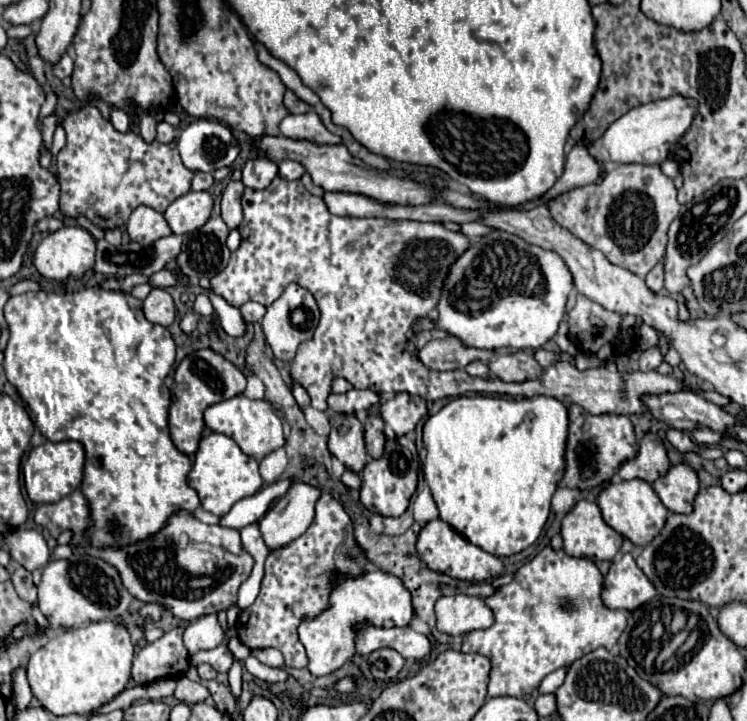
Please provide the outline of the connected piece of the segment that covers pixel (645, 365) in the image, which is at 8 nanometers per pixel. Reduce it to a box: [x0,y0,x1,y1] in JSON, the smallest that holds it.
[638,346,662,372]

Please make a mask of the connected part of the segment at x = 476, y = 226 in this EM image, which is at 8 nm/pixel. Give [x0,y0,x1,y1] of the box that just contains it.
[462,222,494,238]

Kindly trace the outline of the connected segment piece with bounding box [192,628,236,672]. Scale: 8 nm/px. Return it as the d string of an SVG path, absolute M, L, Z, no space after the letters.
M230 628L230 630L226 632L226 638L224 638L224 642L222 642L218 648L214 648L214 650L204 650L204 652L198 652L196 656L192 656L192 664L198 666L198 664L206 662L206 664L210 664L216 672L228 672L230 666L232 666L232 662L234 662L234 656L232 656L232 652L230 652L226 646L228 646L228 640L230 640L232 636L236 636L234 628Z

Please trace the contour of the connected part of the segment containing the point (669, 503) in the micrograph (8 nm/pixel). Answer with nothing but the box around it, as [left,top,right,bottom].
[652,464,700,514]

